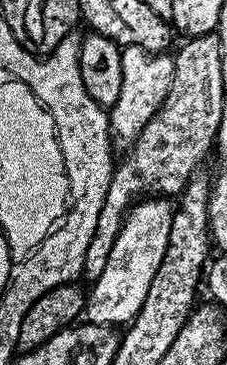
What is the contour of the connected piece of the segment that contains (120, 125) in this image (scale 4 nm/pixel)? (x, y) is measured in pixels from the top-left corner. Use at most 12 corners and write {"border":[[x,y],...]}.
{"border":[[122,50],[110,132],[125,144],[152,120],[172,84],[169,53]]}

